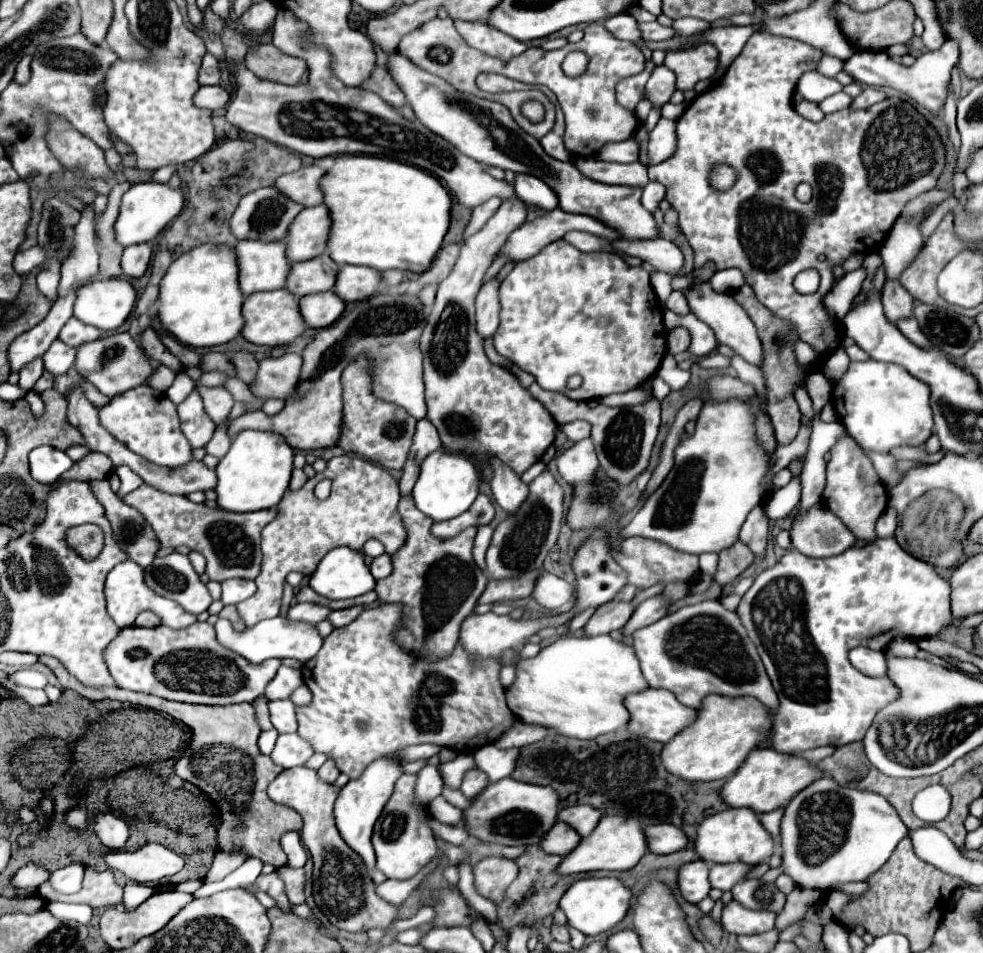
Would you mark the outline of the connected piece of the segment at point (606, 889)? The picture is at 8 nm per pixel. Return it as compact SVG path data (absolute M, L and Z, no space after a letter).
M585 878L575 882L565 896L561 898L559 906L565 910L567 914L567 922L581 930L587 936L597 936L601 932L607 932L611 928L615 928L627 914L629 906L631 906L631 890L619 880L619 878Z

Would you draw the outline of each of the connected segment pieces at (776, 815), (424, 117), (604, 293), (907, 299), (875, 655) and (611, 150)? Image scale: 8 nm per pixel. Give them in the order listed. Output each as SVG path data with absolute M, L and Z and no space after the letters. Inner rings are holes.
M783 808L767 812L767 814L761 814L761 824L773 834L773 838L777 842L779 842L779 824L781 824L781 818L783 818Z
M399 52L389 56L389 68L391 76L405 92L407 104L415 110L415 116L421 120L421 124L425 124L429 130L451 142L465 156L487 166L499 166L503 170L513 170L517 174L533 174L541 178L557 194L561 210L593 216L605 226L617 230L619 236L625 240L659 238L655 216L641 206L641 188L609 186L585 178L573 162L559 162L547 156L541 144L515 124L509 110L503 104L463 94L449 86L445 80L417 68Z
M557 240L537 256L515 264L499 286L499 302L501 324L493 336L495 350L533 374L543 390L561 392L571 400L587 402L633 390L657 372L667 354L663 308L649 284L649 272L625 264L617 254L581 252L565 240ZM573 374L583 378L583 384L575 390L567 388L567 378Z
M885 282L881 290L881 302L885 306L885 318L891 324L897 324L901 318L913 316L913 296L901 286L901 282Z
M853 648L849 652L849 660L851 664L861 672L867 674L871 678L881 678L885 676L887 664L885 664L885 656L883 652L875 652L869 648Z
M623 140L623 142L609 142L601 146L599 154L601 160L607 162L637 162L639 160L639 146L635 140Z

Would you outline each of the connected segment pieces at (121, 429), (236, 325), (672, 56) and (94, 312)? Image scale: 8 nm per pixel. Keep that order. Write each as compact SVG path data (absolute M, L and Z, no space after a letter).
M137 386L133 390L127 390L125 394L113 396L107 406L99 408L99 422L129 450L147 458L153 464L165 468L181 468L193 460L193 448L179 430L175 404L165 394L161 402L161 392L149 386Z
M205 244L179 256L161 280L159 300L159 320L163 324L163 330L173 334L185 346L209 348L225 344L239 336L245 326L241 314L245 298L239 288L235 248Z
M703 44L695 50L667 52L665 66L675 72L681 90L693 90L699 80L707 80L717 72L719 52L713 44Z
M107 278L83 286L73 316L101 330L117 330L133 310L137 292L127 278Z

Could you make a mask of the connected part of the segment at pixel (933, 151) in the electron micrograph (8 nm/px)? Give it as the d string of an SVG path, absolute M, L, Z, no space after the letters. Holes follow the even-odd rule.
M755 32L727 68L721 84L699 94L689 104L689 110L675 120L675 154L649 168L649 180L661 182L667 188L667 200L679 212L679 225L663 223L661 236L670 241L677 240L683 230L695 252L695 268L709 262L717 270L739 268L745 274L747 284L753 286L757 300L771 312L775 310L775 316L789 316L797 326L801 340L811 344L819 358L837 350L843 338L841 326L827 318L821 304L823 294L833 286L833 268L853 254L867 256L869 252L879 252L877 246L881 246L905 204L915 196L933 190L945 170L945 144L941 136L923 114L897 96L885 98L865 110L845 108L827 114L817 124L801 118L791 104L792 96L798 79L805 72L816 71L821 56L823 52L819 48L801 40ZM717 162L725 162L739 172L739 180L727 192L715 192L709 186L709 170ZM801 182L813 186L813 200L807 204L795 198L795 188ZM825 248L839 248L839 256L819 262L817 256L825 254ZM807 268L815 268L821 276L821 286L815 294L799 294L793 288L793 278Z

